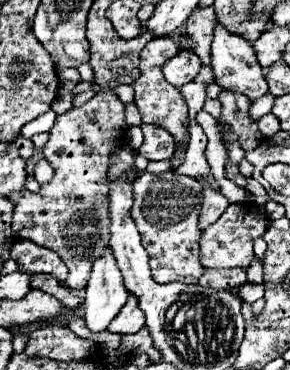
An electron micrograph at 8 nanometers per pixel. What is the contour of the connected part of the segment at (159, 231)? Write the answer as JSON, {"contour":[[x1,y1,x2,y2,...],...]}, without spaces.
{"contour":[[172,171,152,175,140,173,134,181,136,201,132,205,132,219,142,235,142,245,150,255,150,269,156,283,198,283,204,273,200,265,200,229,198,213,202,207,202,185,192,177,176,175]]}

